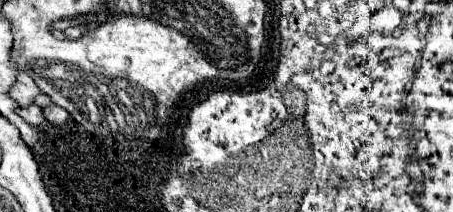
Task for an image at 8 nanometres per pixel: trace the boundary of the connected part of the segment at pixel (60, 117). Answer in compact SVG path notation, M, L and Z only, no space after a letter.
M53 105L51 109L43 109L43 113L53 125L65 125L69 121L69 113L57 105Z

